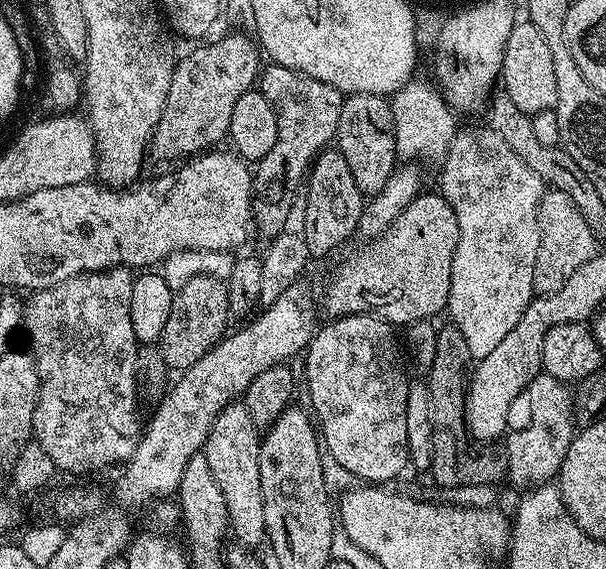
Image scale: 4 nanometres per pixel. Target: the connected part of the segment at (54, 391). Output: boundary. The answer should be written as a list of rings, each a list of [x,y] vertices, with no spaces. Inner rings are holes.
[[[123,266],[118,268],[108,268],[105,272],[83,272],[80,276],[70,278],[69,280],[62,282],[58,286],[54,286],[53,288],[43,288],[41,292],[31,293],[31,295],[27,297],[28,300],[25,299],[23,301],[24,319],[22,321],[22,328],[23,331],[28,331],[28,336],[30,339],[32,339],[30,351],[33,358],[35,358],[36,360],[36,369],[38,370],[38,378],[40,379],[40,393],[38,394],[38,402],[36,403],[34,418],[32,419],[32,435],[34,437],[35,443],[40,444],[42,446],[42,450],[46,450],[46,454],[50,454],[50,458],[54,458],[57,469],[59,469],[61,473],[88,472],[91,470],[91,468],[104,468],[107,466],[107,464],[118,463],[117,465],[119,465],[121,462],[127,462],[131,460],[132,455],[134,454],[134,450],[136,449],[136,443],[139,442],[142,435],[142,420],[140,424],[140,408],[138,405],[136,405],[136,400],[138,401],[138,381],[136,376],[136,352],[138,341],[136,339],[136,335],[134,334],[134,326],[130,326],[130,306],[128,305],[128,303],[130,302],[130,290],[132,289],[133,279],[133,273]]]

